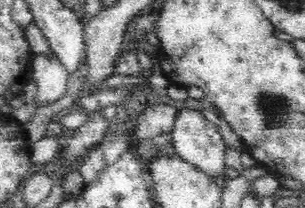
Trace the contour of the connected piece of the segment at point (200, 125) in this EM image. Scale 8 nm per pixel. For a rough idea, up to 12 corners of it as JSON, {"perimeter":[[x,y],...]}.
{"perimeter":[[176,110],[175,153],[224,179],[225,142],[202,111]]}

